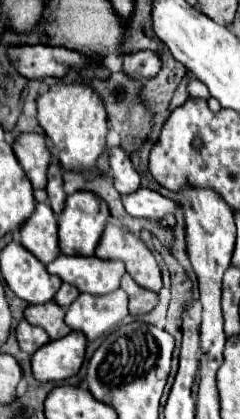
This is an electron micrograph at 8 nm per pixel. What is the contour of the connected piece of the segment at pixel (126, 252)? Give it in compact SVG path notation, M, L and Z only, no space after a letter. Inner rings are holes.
M107 224L95 256L103 260L123 260L131 278L145 290L161 290L161 268L151 250L141 242L139 236L123 226Z

